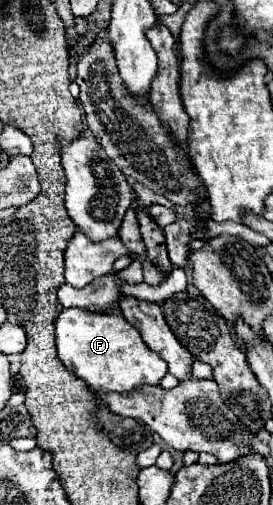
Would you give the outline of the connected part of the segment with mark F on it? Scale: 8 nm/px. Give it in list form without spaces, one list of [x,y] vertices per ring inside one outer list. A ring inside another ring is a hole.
[[[65,308],[55,320],[55,336],[59,360],[93,392],[127,394],[145,384],[159,384],[167,374],[167,362],[147,348],[139,332],[121,314]]]

